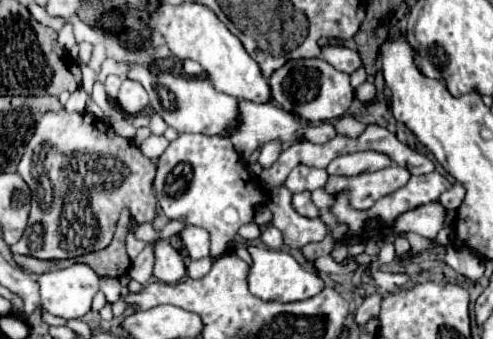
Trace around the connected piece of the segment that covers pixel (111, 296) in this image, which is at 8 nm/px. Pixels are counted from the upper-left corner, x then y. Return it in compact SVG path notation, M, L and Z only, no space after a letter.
M103 277L101 279L101 291L105 293L109 303L115 303L119 299L119 289L121 289L119 279L111 279L111 277Z

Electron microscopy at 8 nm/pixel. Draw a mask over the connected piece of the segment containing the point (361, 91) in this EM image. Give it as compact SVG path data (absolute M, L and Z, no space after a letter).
M363 83L359 89L357 89L357 99L361 103L371 103L375 97L375 85L373 83Z

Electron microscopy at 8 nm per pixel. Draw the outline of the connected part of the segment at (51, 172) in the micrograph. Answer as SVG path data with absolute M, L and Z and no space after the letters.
M47 111L27 143L17 173L31 189L29 225L19 243L11 247L19 255L45 261L79 257L111 243L123 209L131 211L133 223L155 217L155 163L133 141L119 137L113 127L89 113Z

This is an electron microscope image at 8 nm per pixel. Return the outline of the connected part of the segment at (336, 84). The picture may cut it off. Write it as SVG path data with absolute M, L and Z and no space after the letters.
M323 59L287 61L281 69L277 69L269 77L269 85L273 91L273 99L281 109L293 115L299 115L311 123L323 123L329 119L343 117L353 101L353 89L349 87L349 75L345 75L343 71L337 71Z

